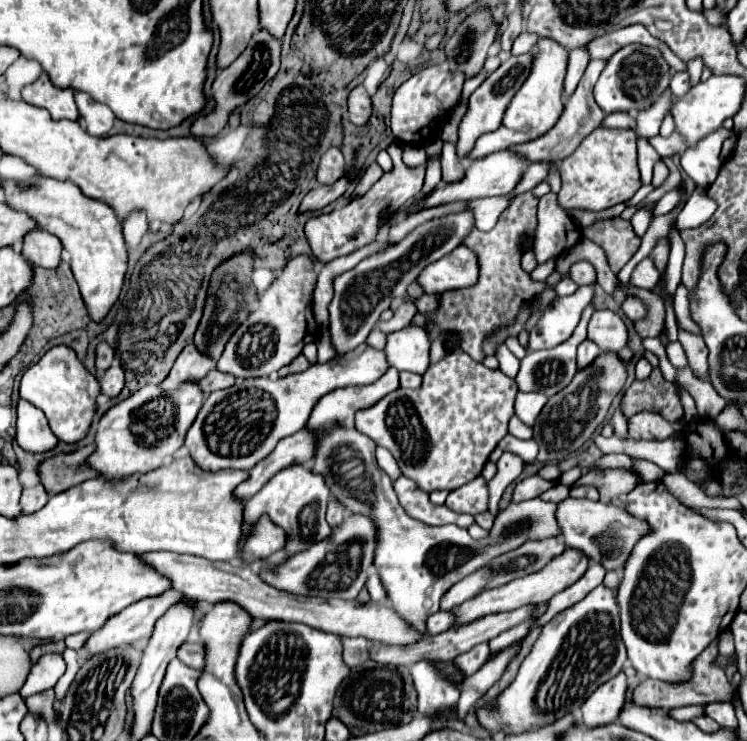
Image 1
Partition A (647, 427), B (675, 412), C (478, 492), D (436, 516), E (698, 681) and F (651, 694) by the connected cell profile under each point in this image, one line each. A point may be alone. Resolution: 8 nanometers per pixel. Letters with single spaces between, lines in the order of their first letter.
A
B
C
D
E F

